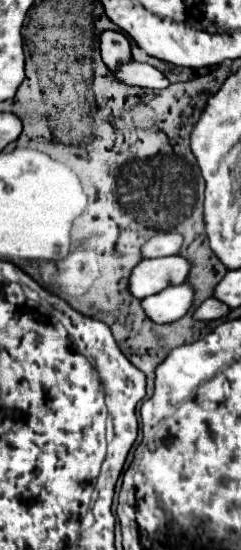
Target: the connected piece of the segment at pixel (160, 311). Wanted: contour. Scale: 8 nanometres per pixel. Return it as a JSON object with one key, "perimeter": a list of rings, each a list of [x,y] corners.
{"perimeter":[[[189,282],[169,286],[163,292],[143,298],[145,314],[157,324],[169,324],[187,314],[195,300],[195,288]]]}

